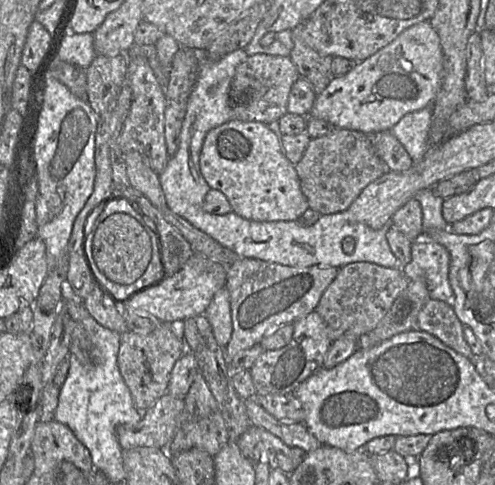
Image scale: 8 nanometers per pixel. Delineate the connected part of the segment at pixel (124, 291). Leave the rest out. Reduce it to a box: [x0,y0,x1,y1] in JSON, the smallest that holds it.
[87,199,164,299]

